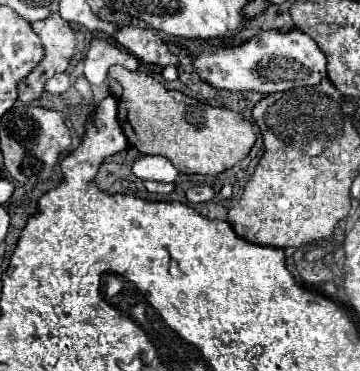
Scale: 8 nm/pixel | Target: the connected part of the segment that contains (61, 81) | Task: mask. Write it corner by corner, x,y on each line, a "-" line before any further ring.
66,72
56,74
56,76
52,76
52,78
46,82
46,92
50,92
50,94
62,94
62,92
66,92
68,88
70,88
70,76
68,76

